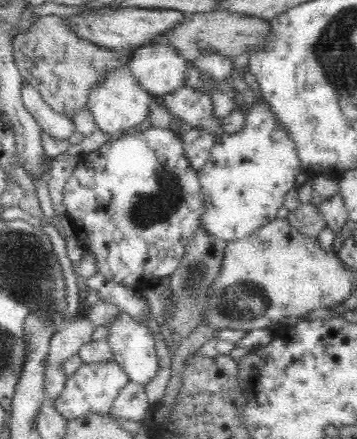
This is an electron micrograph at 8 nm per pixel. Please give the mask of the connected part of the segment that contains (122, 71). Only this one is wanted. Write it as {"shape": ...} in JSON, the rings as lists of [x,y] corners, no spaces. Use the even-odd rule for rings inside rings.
{"shape":[[[123,64],[104,75],[104,78],[93,86],[89,92],[87,105],[88,110],[93,114],[98,129],[117,137],[127,131],[129,127],[135,127],[147,119],[149,104],[155,101],[148,91],[145,91],[134,78],[130,67]]]}

